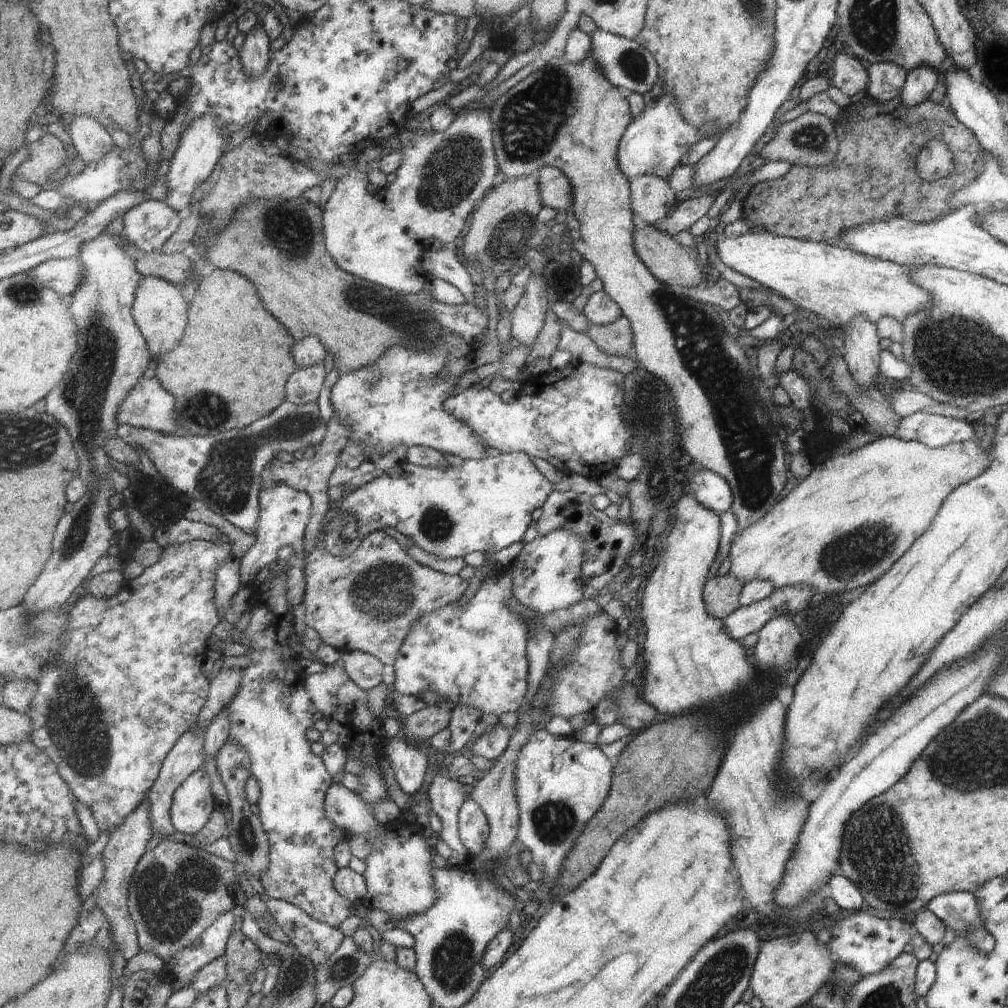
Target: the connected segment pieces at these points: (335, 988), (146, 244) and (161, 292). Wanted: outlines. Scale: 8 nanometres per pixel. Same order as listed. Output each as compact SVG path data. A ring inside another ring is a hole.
M347 937L329 962L317 967L318 1003L329 1007L339 990L354 987L375 957L373 953L361 950L352 937Z
M149 200L127 212L121 234L137 248L141 255L153 254L160 252L163 244L179 230L179 226L181 226L181 216L169 204L165 204L165 201Z
M145 276L139 281L133 312L135 322L150 347L150 355L157 359L161 353L173 350L182 342L188 326L190 302L183 290L173 282L157 276Z

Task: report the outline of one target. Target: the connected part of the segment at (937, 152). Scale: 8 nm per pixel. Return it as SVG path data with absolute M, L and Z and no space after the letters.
M931 138L915 158L915 170L923 183L937 182L952 172L955 158L943 140Z

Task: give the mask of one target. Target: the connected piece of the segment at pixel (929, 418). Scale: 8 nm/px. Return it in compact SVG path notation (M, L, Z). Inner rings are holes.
M915 412L899 420L893 434L899 440L921 442L930 448L941 448L974 439L971 424L964 420L953 420L937 414Z

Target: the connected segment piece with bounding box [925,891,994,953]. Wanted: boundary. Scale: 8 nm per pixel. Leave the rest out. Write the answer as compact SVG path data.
M962 891L941 894L925 909L939 918L944 927L953 930L955 938L965 938L979 952L991 952L994 941L979 920L979 906L973 894Z

